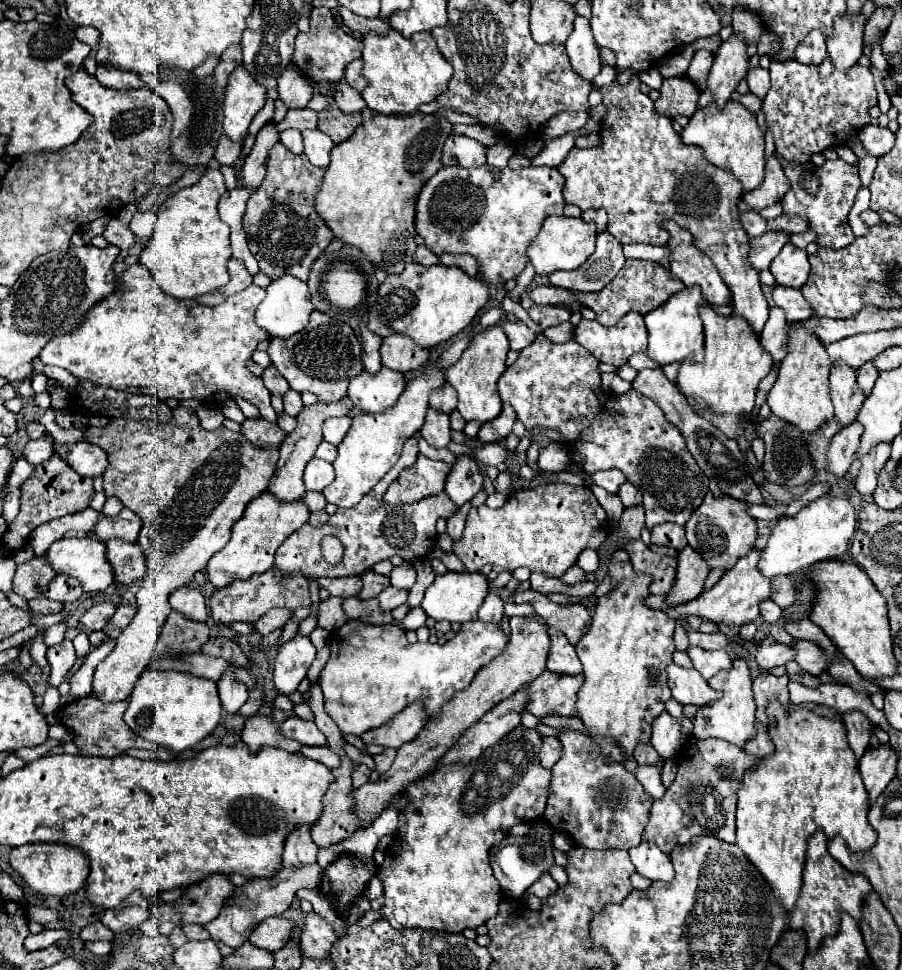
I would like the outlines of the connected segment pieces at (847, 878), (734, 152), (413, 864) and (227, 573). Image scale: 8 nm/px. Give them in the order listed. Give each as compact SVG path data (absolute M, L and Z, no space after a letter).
M816 831L808 843L806 851L806 863L804 863L804 885L800 889L800 897L790 911L790 927L802 929L808 935L808 949L814 951L818 949L820 941L828 935L838 933L840 925L840 913L846 911L850 913L856 921L860 921L860 911L862 911L862 901L870 893L872 885L862 877L862 873L850 873L848 869L842 869L838 861L834 861L828 855L826 849L828 837L822 831Z
M728 101L726 107L718 109L718 105L710 103L702 109L698 109L690 123L682 129L682 141L690 145L698 145L704 149L704 157L726 171L732 171L734 177L742 183L744 191L756 189L764 181L764 133L756 123L756 115L746 109L742 103Z
M520 725L468 765L442 765L434 771L434 775L412 783L410 789L406 789L410 803L400 811L398 831L386 847L386 859L376 873L384 885L384 905L380 907L382 919L386 919L394 929L420 927L462 933L468 927L480 927L486 919L498 913L502 891L492 875L490 849L498 845L498 841L502 841L514 825L542 819L552 773L538 761L540 745L542 735L536 729Z
M264 491L256 499L252 499L244 511L244 517L234 523L232 537L224 549L212 555L208 561L208 579L214 589L222 589L238 577L252 577L256 573L264 573L274 565L274 553L290 537L298 527L302 527L310 517L308 507L302 499L298 501L278 501L272 493Z

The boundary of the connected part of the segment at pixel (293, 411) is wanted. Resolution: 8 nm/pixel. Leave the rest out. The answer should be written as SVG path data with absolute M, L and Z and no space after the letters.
M290 389L286 395L284 395L284 411L292 417L296 417L300 411L302 411L302 399L300 399L300 393L294 393L294 389Z

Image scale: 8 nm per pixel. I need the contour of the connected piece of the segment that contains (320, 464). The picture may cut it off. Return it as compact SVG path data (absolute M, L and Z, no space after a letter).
M312 459L304 471L304 485L308 491L322 491L334 481L334 467L328 461Z

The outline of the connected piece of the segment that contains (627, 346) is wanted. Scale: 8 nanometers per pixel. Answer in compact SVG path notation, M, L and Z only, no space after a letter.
M628 313L624 315L616 325L612 327L604 327L598 321L580 321L580 325L574 329L574 341L578 341L584 349L590 349L590 353L600 361L600 363L610 363L616 369L624 367L628 363L628 359L634 353L642 353L646 351L648 345L648 331L644 325L642 315L638 313Z

